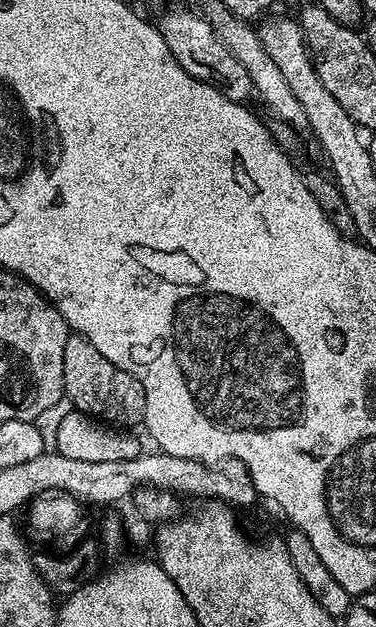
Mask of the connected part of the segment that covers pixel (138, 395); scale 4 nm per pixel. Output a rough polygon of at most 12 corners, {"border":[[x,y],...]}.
{"border":[[87,337],[64,343],[64,397],[115,427],[141,426],[144,387]]}

